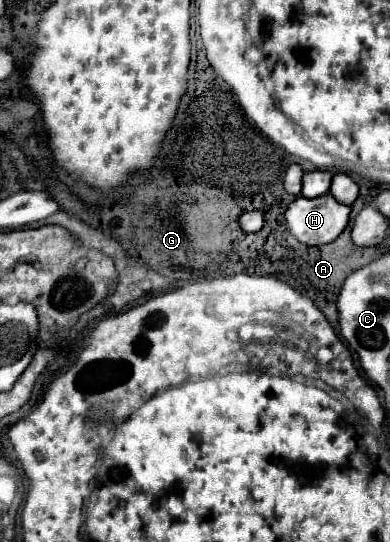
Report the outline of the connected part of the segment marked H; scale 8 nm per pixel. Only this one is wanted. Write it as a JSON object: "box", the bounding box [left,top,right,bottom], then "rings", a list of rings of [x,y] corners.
{"box":[286,193,350,245],"rings":[[[330,193],[306,199],[296,197],[286,209],[286,225],[292,235],[306,245],[322,245],[334,241],[348,225],[350,207],[338,203]]]}

